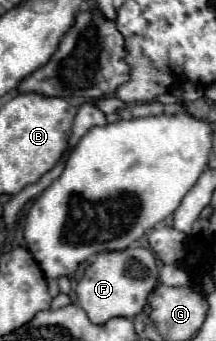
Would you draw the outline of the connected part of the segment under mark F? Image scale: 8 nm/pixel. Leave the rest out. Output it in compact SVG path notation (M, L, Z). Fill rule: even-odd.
M129 247L123 251L97 255L87 267L83 279L77 285L77 305L81 305L87 317L103 325L113 317L135 317L147 305L149 295L157 287L157 261L149 249Z

